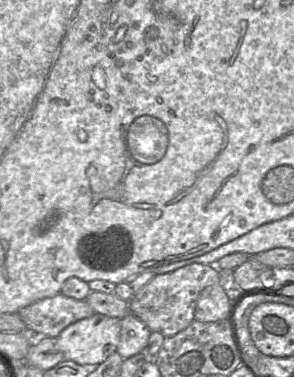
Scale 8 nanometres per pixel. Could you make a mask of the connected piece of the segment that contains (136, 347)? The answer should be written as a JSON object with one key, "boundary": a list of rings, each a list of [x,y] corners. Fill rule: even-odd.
{"boundary":[[[130,312],[120,320],[120,327],[120,338],[116,352],[123,359],[139,354],[150,337],[149,328]]]}

